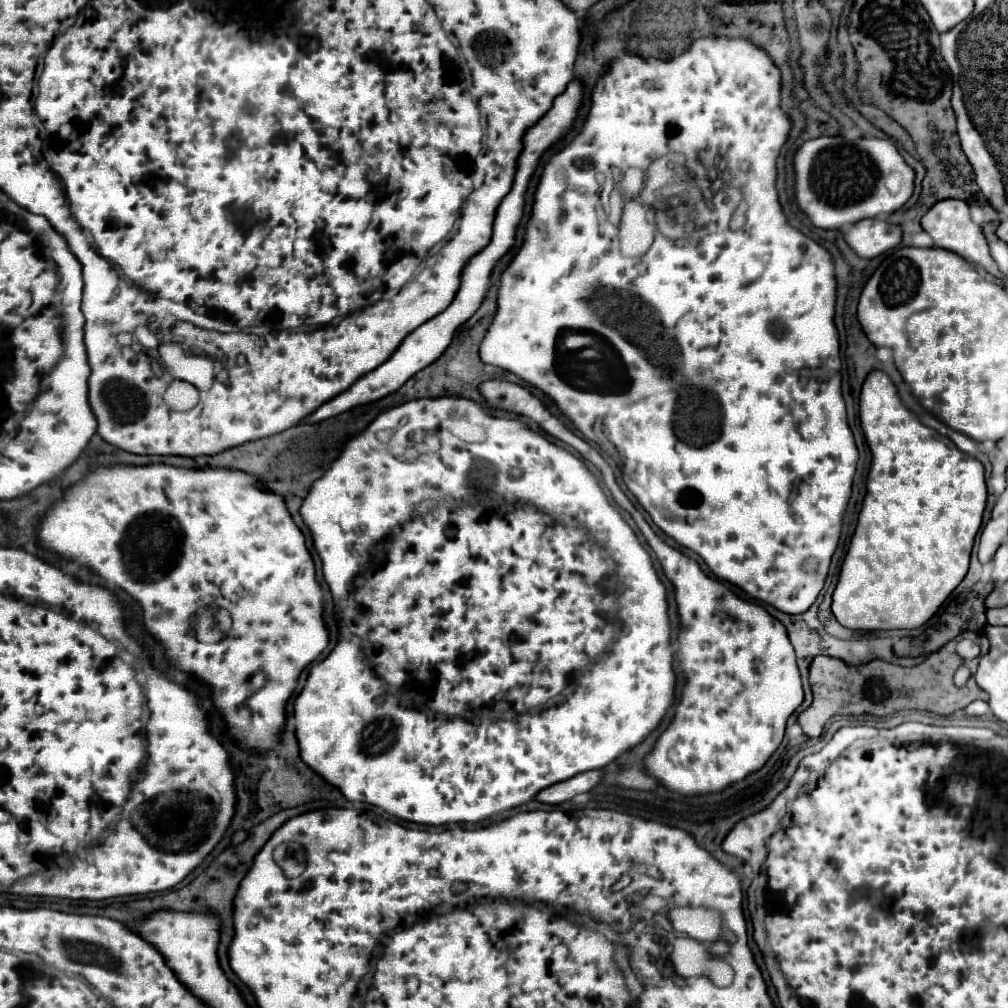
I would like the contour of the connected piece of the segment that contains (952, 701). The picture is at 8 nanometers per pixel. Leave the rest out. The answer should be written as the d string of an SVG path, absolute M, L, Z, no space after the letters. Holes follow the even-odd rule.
M963 632L959 638L951 640L941 650L933 652L923 664L913 666L913 668L893 666L883 660L873 660L873 662L867 662L861 666L849 666L849 664L841 662L839 658L831 658L831 656L813 658L811 668L809 668L809 684L813 690L813 702L807 710L803 710L797 716L797 724L803 728L803 732L807 736L819 738L825 722L833 714L887 716L887 714L893 714L899 710L927 710L927 712L947 716L947 714L953 714L955 710L963 710L973 700L987 700L987 694L973 680L979 658L961 660L955 652L955 646L961 638L971 638L971 640L979 642L981 656L989 650L989 642L981 632ZM961 664L965 664L971 670L971 678L967 680L965 686L957 688L953 684L953 672Z

